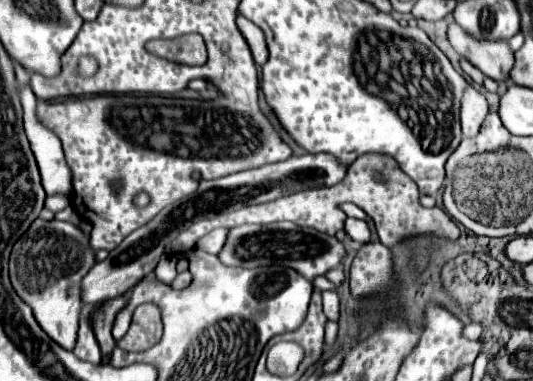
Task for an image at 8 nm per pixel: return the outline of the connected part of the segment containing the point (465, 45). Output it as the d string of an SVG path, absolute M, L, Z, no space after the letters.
M456 23L448 25L446 37L454 51L476 65L486 77L498 83L510 81L508 77L514 67L514 53L508 49L506 41L476 41L474 37L468 37L468 33L464 33Z

